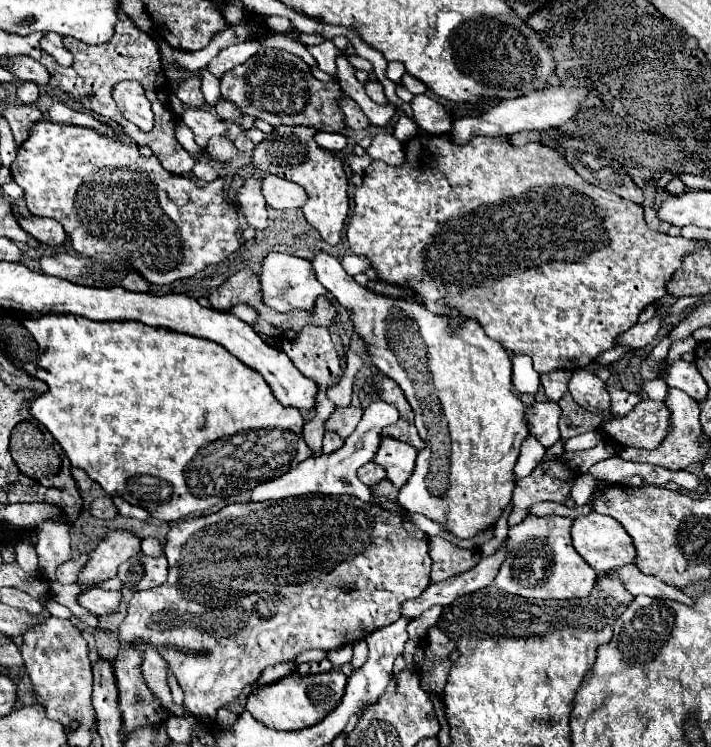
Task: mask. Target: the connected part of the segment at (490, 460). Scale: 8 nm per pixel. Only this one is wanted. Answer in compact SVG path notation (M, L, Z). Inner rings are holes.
M317 251L315 257L311 259L311 265L313 265L313 271L315 271L315 277L317 281L329 291L335 295L335 299L349 307L353 311L353 323L355 323L355 331L361 335L361 339L367 341L367 353L371 355L371 361L375 363L375 367L385 373L389 379L393 379L405 393L409 405L413 407L415 411L415 425L419 427L419 435L421 439L427 443L427 447L423 451L419 451L417 455L417 463L415 463L415 469L413 469L413 475L411 479L405 483L405 487L401 489L399 493L399 505L409 511L409 513L421 513L425 515L427 519L431 521L437 521L441 523L451 535L459 537L459 539L471 539L483 531L487 531L489 527L493 527L499 519L499 515L503 513L503 509L509 505L511 501L511 493L513 493L513 487L515 487L515 473L513 473L513 467L517 463L517 457L519 457L519 451L521 451L521 443L525 441L525 437L529 435L527 431L527 423L523 419L523 413L525 413L525 405L519 401L519 397L515 395L515 389L511 385L511 359L509 359L509 353L499 345L495 343L493 339L489 339L485 335L485 331L479 327L477 321L473 319L465 319L463 325L461 321L447 321L447 319L439 319L437 315L429 313L421 303L413 303L413 301L407 301L407 299L389 299L389 297L379 297L379 295L373 295L371 291L367 291L365 287L357 285L355 279L351 275L347 275L341 267L341 263L329 255L329 253L323 253L323 251Z

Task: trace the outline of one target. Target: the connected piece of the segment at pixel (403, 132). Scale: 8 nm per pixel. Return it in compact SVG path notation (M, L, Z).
M405 115L399 117L394 127L394 135L401 141L405 142L415 136L418 126Z

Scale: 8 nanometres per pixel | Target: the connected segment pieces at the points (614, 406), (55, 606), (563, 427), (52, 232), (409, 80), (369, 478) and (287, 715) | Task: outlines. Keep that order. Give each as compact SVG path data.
M609 389L609 395L611 395L611 413L613 415L625 415L641 401L641 397L637 393L629 393L625 389Z
M50 600L47 603L47 609L52 616L58 618L70 619L73 617L73 614L67 609L67 607L55 602L54 600Z
M565 393L563 401L559 401L561 407L561 417L559 419L559 429L563 441L587 431L593 431L599 427L601 417L589 413L587 409L583 409L581 405L577 405L571 397L571 393Z
M23 217L23 219L19 219L19 223L29 235L33 235L43 245L59 247L67 239L59 221L53 221L47 217Z
M405 73L405 75L403 75L401 85L403 85L405 89L409 89L409 91L415 91L415 93L425 93L425 91L427 91L427 87L425 87L425 85L423 85L419 79L411 77L409 73Z
M371 461L371 463L365 463L363 467L359 467L357 475L359 475L359 479L361 479L367 487L373 487L375 483L379 483L379 481L385 477L385 469L379 467L379 465L375 465L375 463Z
M339 669L319 673L319 675L291 673L271 685L253 689L247 697L245 709L253 715L253 719L259 719L259 723L263 723L271 729L297 731L297 729L319 723L327 713L331 713L339 705L345 685L347 685L347 675L341 673Z

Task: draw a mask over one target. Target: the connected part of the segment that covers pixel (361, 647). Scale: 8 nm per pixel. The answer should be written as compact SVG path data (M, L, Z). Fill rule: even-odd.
M359 641L359 643L353 645L353 659L351 659L353 669L361 667L365 661L367 661L367 643L365 641Z

